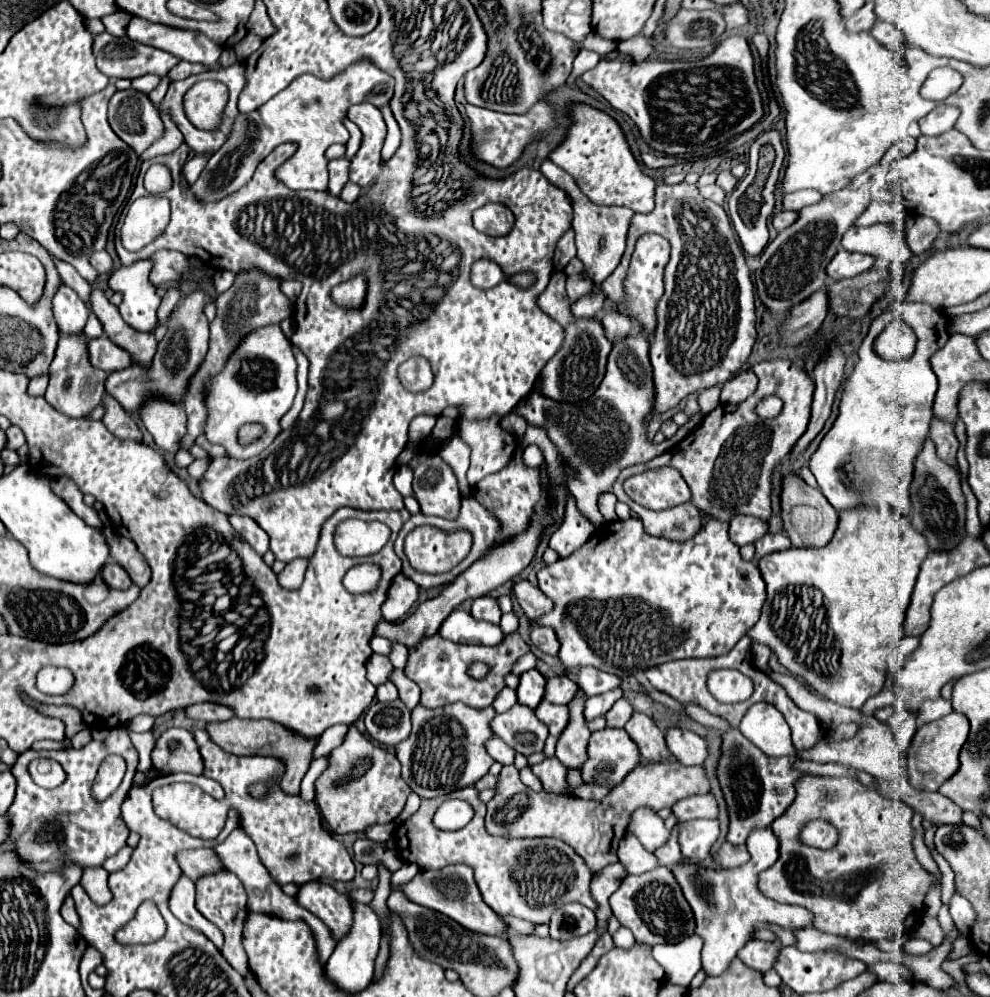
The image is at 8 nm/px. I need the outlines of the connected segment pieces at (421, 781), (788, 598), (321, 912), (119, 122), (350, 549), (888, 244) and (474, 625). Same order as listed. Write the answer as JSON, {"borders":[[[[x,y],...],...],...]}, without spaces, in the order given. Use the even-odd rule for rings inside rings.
{"borders":[[[[451,703],[437,709],[417,705],[411,711],[413,731],[409,739],[395,747],[395,755],[403,767],[403,779],[423,799],[449,795],[461,787],[475,785],[489,767],[495,763],[485,751],[485,741],[493,737],[489,721],[493,719],[493,707],[475,709],[465,703]]],[[[861,505],[839,511],[839,523],[833,539],[825,547],[785,549],[769,553],[757,561],[767,583],[767,601],[761,619],[747,631],[753,643],[769,645],[779,661],[797,677],[803,677],[819,695],[833,703],[861,709],[865,701],[883,689],[887,673],[887,655],[897,649],[903,637],[903,619],[909,597],[919,573],[919,565],[929,553],[925,535],[911,525],[911,517],[897,515],[891,507]],[[807,589],[819,589],[823,601],[807,595]]],[[[309,881],[301,885],[297,903],[319,917],[335,941],[341,941],[353,927],[353,907],[347,895],[335,891],[331,885],[321,881]]],[[[135,89],[117,91],[109,101],[111,129],[137,155],[141,155],[153,141],[163,135],[159,111],[145,93]]],[[[347,519],[337,525],[335,547],[341,555],[365,557],[381,551],[389,537],[391,529],[387,525],[363,525],[363,521]]],[[[893,225],[851,227],[841,239],[841,247],[845,251],[903,263],[909,261],[913,255],[905,243],[903,229],[893,229]]],[[[451,611],[449,617],[439,627],[441,637],[455,643],[473,643],[473,645],[499,645],[503,643],[503,631],[487,621],[477,621],[467,611]]]]}

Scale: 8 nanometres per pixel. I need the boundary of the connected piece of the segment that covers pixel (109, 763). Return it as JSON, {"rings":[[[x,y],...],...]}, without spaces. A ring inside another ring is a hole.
{"rings":[[[109,755],[99,771],[92,786],[92,797],[97,801],[104,801],[121,785],[125,775],[125,761],[119,755]]]}

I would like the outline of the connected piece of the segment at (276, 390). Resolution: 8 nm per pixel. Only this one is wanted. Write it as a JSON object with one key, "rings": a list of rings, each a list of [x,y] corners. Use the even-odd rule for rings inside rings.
{"rings":[[[279,325],[259,327],[247,333],[237,349],[229,355],[225,367],[205,383],[205,407],[207,407],[207,423],[205,437],[213,445],[223,445],[229,457],[249,459],[259,455],[275,435],[281,431],[279,421],[289,411],[297,381],[295,381],[297,363],[291,353],[291,343],[283,335]],[[245,423],[259,423],[265,427],[265,433],[251,445],[241,445],[237,439],[239,427]]]}

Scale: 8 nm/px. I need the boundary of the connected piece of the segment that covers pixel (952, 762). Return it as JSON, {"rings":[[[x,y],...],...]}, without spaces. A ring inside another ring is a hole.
{"rings":[[[949,713],[947,717],[941,717],[937,721],[925,723],[917,729],[911,747],[907,751],[907,775],[909,783],[915,789],[925,789],[925,791],[937,791],[943,781],[947,781],[959,767],[959,749],[967,741],[969,735],[969,721],[961,713]]]}

